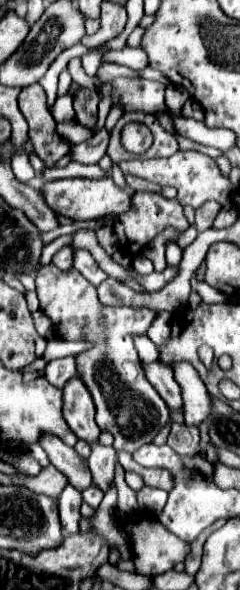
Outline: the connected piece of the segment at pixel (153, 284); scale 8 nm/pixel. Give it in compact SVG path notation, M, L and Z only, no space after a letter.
M166 267L164 271L154 271L154 273L150 273L150 275L146 275L146 277L136 277L138 281L140 281L140 285L146 289L146 291L158 291L158 289L162 289L164 285L166 285L166 281L168 279L172 279L172 275L176 275L176 267Z

